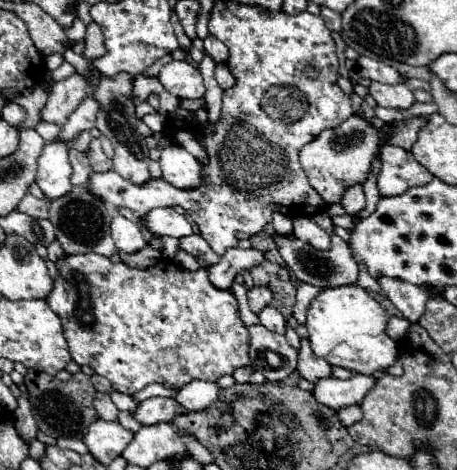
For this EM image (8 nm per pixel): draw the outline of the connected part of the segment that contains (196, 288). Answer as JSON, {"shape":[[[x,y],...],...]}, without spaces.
{"shape":[[[100,254],[62,256],[56,266],[58,276],[46,302],[62,322],[70,356],[78,366],[86,364],[96,374],[108,378],[114,390],[136,394],[154,382],[166,388],[182,388],[196,378],[216,382],[220,376],[250,364],[250,334],[238,316],[238,300],[230,290],[214,288],[206,268],[190,272],[174,260],[162,258],[152,268],[138,270],[122,262],[112,264]]]}

